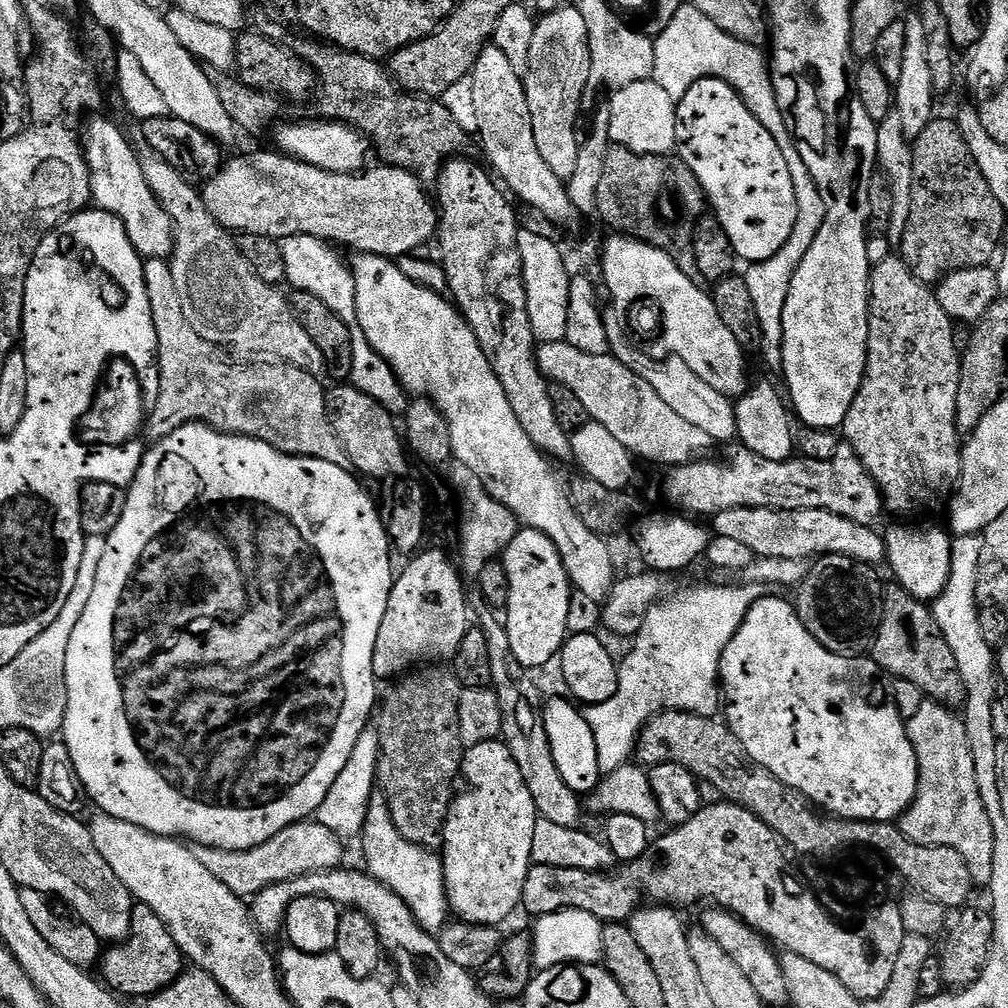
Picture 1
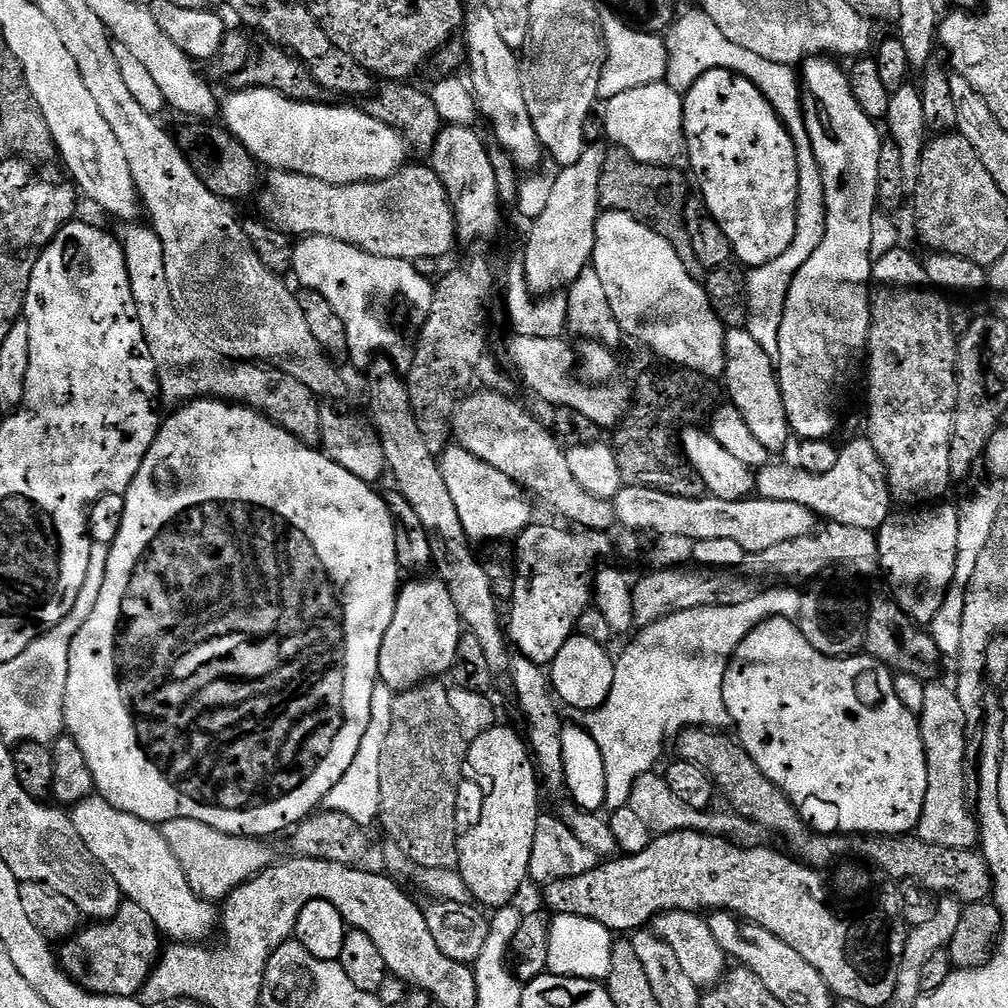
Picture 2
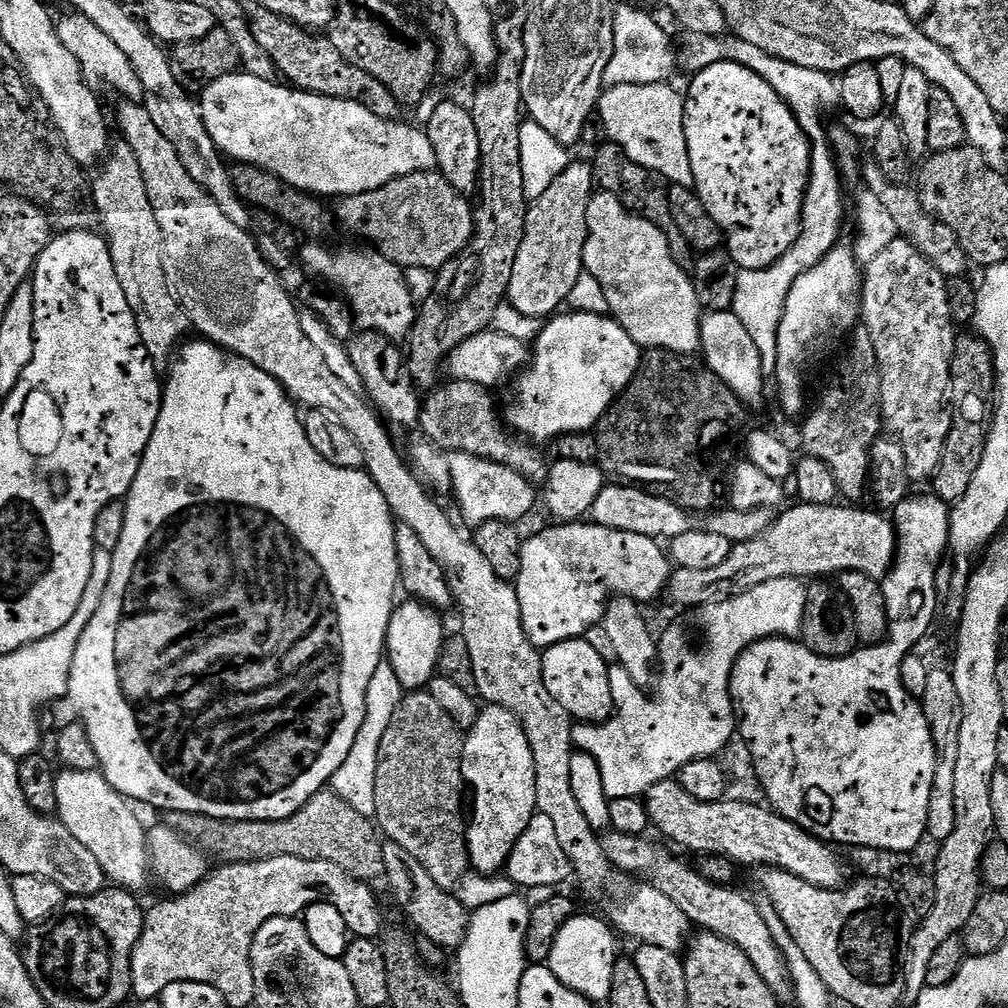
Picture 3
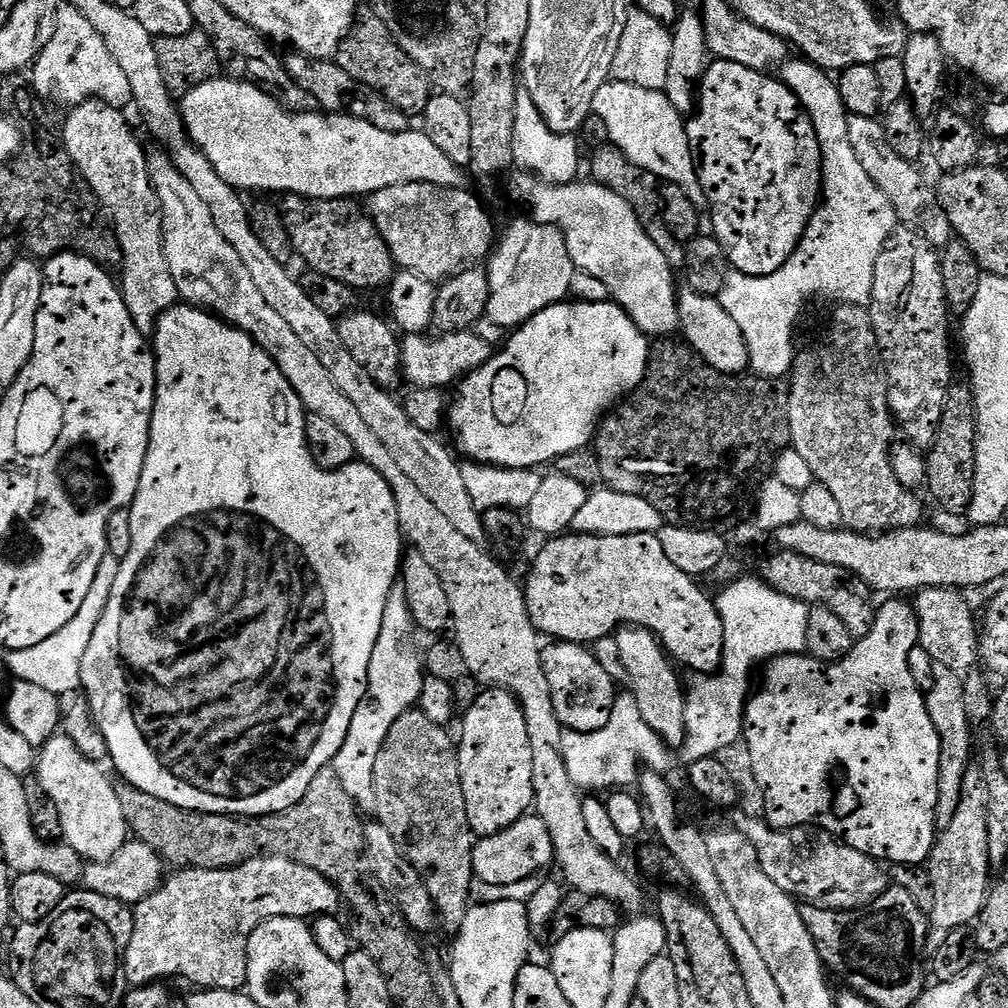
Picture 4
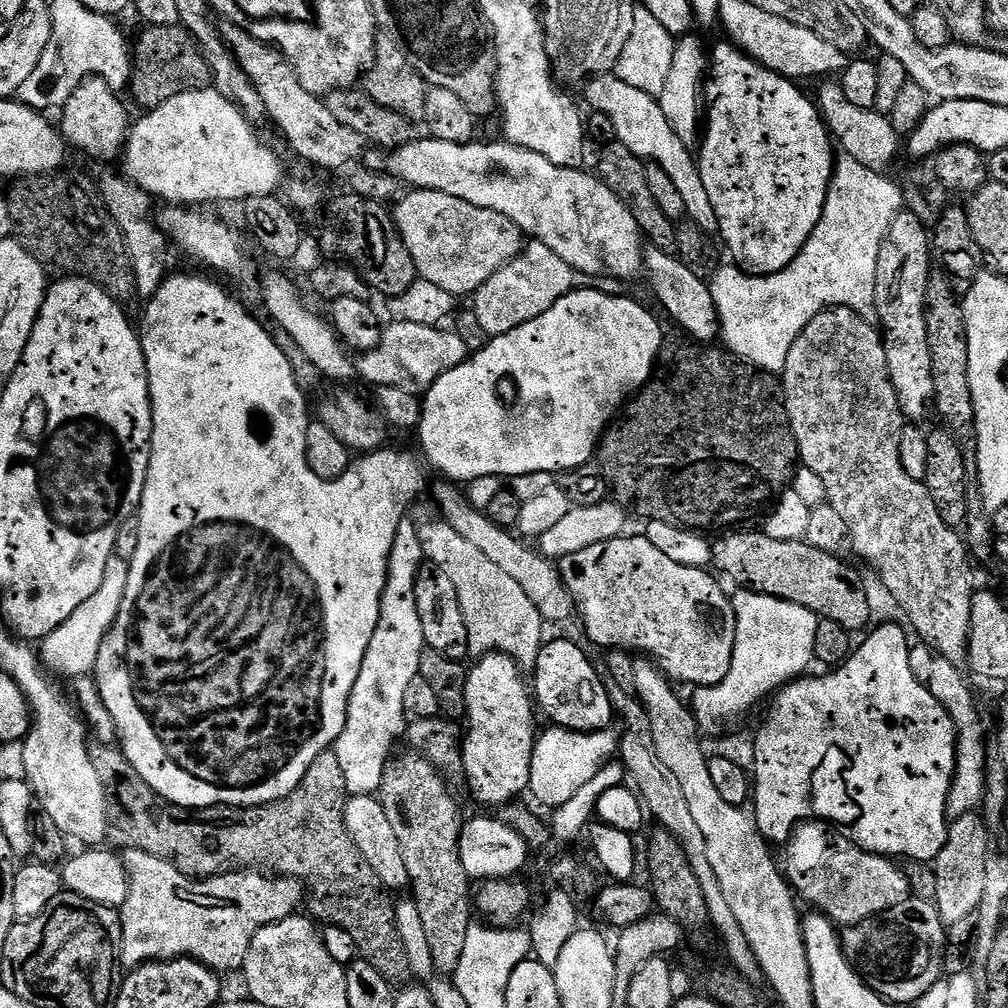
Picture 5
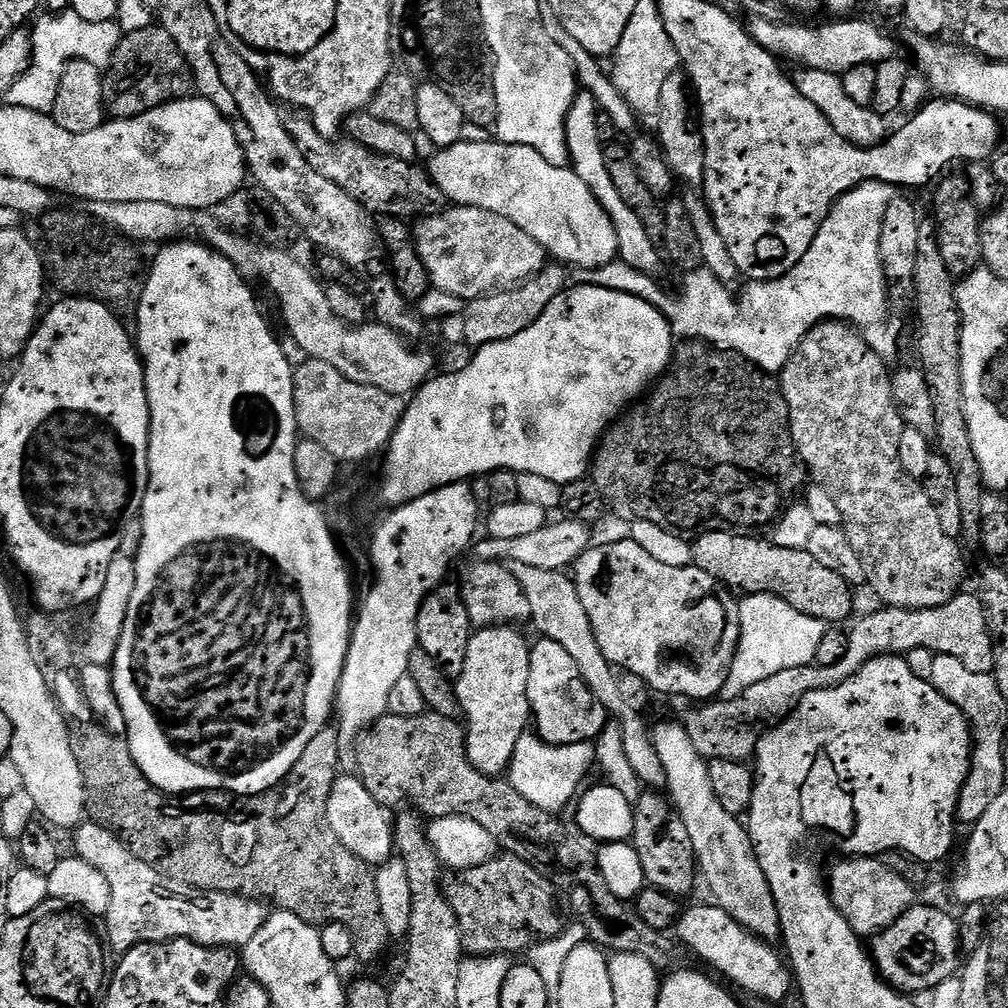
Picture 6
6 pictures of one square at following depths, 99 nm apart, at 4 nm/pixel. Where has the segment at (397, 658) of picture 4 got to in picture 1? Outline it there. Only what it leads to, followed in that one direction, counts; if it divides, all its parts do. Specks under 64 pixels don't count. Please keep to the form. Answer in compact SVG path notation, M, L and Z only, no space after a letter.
M369 726L364 729L354 746L354 754L350 754L350 762L342 766L342 774L334 778L334 786L330 786L330 794L322 798L322 806L318 806L314 817L315 823L326 826L334 835L341 838L359 837L364 831L366 814L372 797L378 788L378 762L380 761L380 730Z

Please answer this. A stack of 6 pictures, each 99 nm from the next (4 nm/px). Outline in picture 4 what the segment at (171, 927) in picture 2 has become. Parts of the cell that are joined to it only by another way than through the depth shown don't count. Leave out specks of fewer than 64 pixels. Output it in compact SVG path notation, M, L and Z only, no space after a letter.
M63 734L52 736L39 749L34 774L40 780L42 790L58 806L58 818L62 818L63 843L69 844L85 862L114 858L130 839L126 814L118 802L116 784L108 781L105 769L82 758L78 746Z

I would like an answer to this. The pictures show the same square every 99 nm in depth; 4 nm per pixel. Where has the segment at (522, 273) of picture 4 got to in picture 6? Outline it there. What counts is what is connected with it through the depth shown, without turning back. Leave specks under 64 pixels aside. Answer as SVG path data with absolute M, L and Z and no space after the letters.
M549 263L544 269L530 280L517 284L515 288L504 288L469 300L464 312L466 326L466 344L479 346L490 342L502 342L506 338L514 338L514 334L522 334L540 315L569 287L570 276L559 263Z

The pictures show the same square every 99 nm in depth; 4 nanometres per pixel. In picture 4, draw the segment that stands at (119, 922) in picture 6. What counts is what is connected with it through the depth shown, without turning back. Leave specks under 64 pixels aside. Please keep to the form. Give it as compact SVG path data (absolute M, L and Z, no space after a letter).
M258 856L236 868L185 868L176 870L165 879L154 894L150 894L134 908L134 934L130 934L130 946L126 946L124 969L132 988L163 981L163 976L181 976L201 989L217 988L227 992L243 989L248 983L248 939L263 920L283 916L315 918L331 916L342 908L340 892L318 870L302 866L285 856Z

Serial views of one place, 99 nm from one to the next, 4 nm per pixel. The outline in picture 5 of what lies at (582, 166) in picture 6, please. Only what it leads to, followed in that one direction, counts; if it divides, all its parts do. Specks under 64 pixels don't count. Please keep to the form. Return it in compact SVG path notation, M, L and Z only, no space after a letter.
M651 246L644 248L644 272L657 302L672 315L681 333L697 342L712 342L720 336L720 319L714 306L712 289L705 277L694 274L694 270L690 270L690 266L686 266L671 251Z

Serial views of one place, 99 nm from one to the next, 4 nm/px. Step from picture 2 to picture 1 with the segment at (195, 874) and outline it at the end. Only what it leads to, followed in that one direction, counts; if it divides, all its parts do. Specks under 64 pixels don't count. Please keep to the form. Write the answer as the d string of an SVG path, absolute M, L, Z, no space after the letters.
M315 822L292 824L286 830L274 834L270 842L262 842L262 846L254 846L241 852L227 852L217 848L195 849L198 862L218 878L218 882L230 886L234 894L242 898L251 898L266 890L266 886L274 886L278 882L293 880L315 872L331 872L345 863L345 841L334 835L326 826Z

